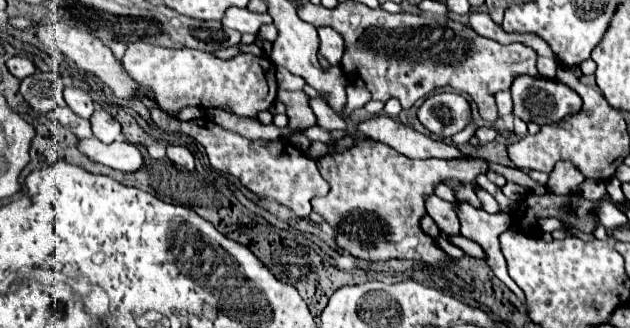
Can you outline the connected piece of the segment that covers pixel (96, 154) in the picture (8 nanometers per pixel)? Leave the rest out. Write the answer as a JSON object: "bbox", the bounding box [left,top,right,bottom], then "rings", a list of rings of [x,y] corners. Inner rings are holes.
{"bbox":[78,137,144,171],"rings":[[[88,137],[78,141],[78,149],[92,161],[120,171],[136,171],[144,163],[138,147],[128,141],[116,141],[116,143],[104,145],[96,137]]]}

